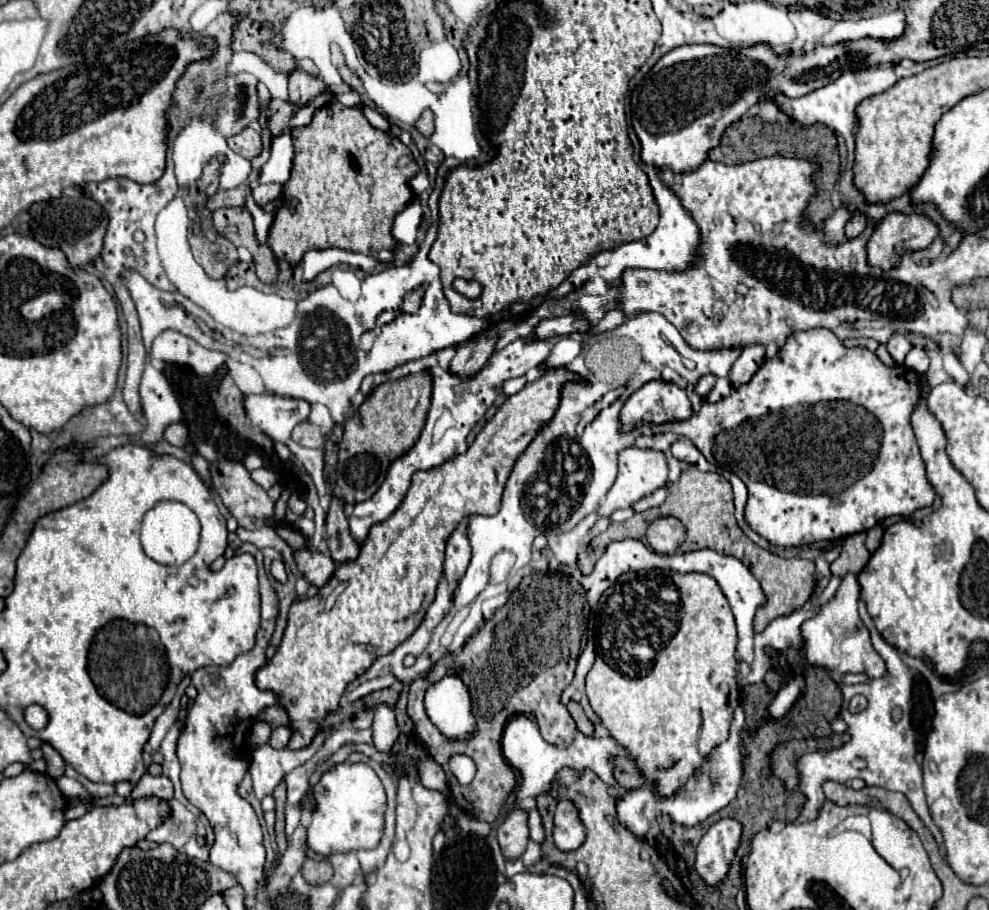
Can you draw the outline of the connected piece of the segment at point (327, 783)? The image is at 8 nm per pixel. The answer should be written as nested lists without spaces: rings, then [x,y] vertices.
[[[340,763],[332,771],[324,773],[320,783],[312,789],[316,809],[308,827],[308,847],[322,857],[332,853],[346,853],[356,849],[372,849],[378,845],[384,827],[386,795],[378,775],[364,763],[348,765]]]

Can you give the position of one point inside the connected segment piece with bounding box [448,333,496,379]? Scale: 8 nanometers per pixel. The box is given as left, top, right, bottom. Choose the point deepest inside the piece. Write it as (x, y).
(470, 358)

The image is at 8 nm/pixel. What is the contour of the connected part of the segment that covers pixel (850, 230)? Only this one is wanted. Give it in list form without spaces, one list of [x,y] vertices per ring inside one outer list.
[[[856,213],[850,221],[848,221],[848,225],[846,225],[846,237],[848,239],[856,239],[862,231],[864,231],[864,217],[860,215],[860,213]]]

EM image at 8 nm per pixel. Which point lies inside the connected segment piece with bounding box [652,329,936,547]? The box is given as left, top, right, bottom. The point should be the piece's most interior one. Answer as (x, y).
(848, 415)

